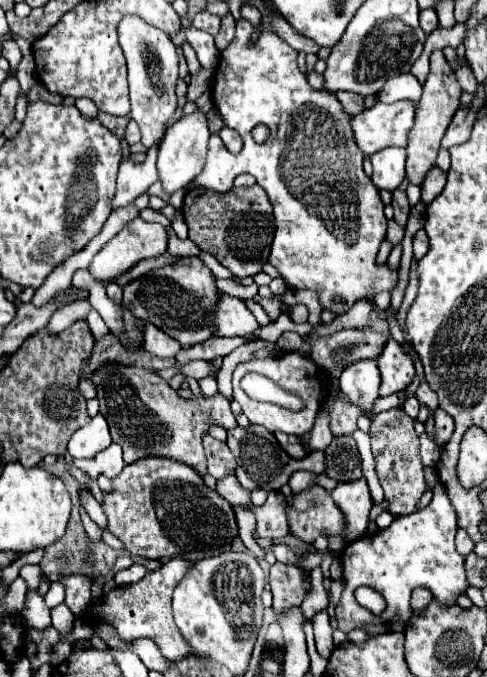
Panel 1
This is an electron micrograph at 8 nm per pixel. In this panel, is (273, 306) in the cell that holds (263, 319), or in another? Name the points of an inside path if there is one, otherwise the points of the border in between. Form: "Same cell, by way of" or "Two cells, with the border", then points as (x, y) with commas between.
Two cells, with the border (252, 300), (255, 301), (255, 303), (259, 303), (263, 307), (264, 311), (266, 311), (266, 313), (269, 315), (272, 322)

